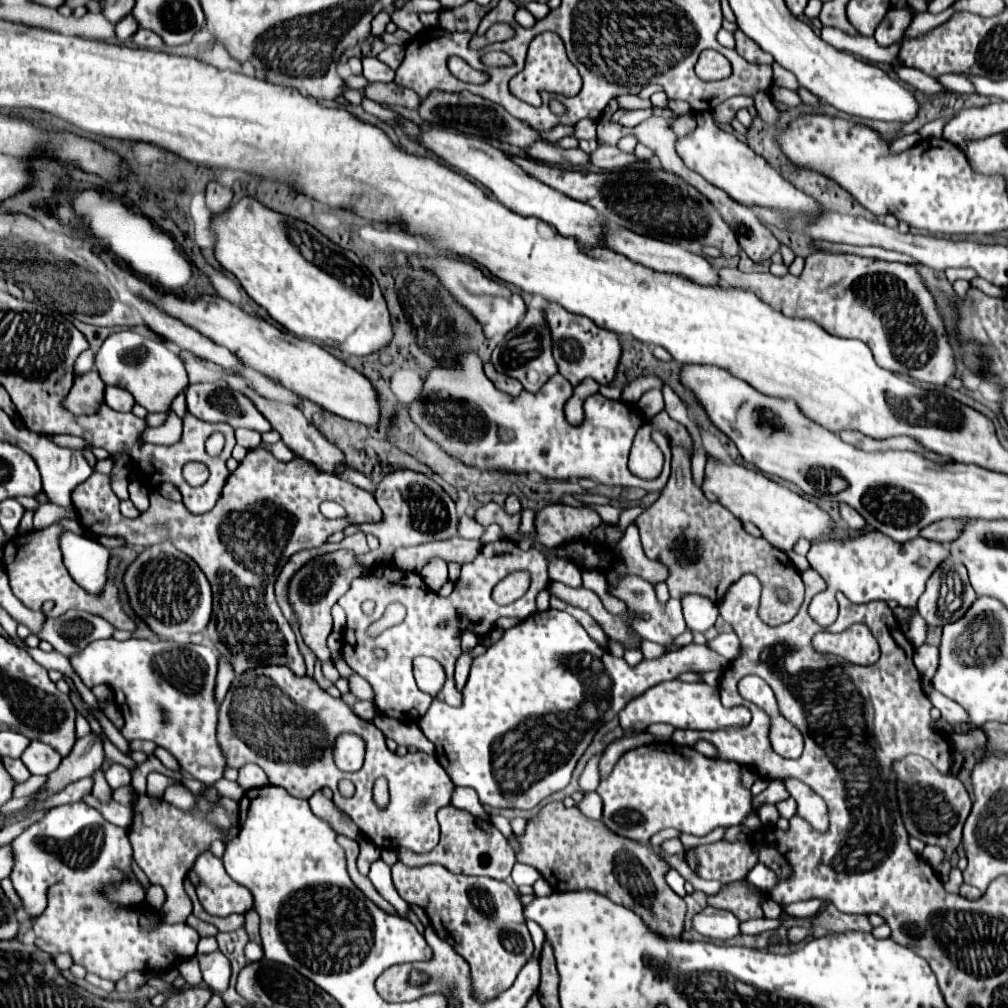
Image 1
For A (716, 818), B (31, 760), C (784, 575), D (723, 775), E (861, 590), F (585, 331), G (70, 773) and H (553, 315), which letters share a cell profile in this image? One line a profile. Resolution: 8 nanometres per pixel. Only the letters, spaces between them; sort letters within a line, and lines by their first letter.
A D
B
C
E
F H
G

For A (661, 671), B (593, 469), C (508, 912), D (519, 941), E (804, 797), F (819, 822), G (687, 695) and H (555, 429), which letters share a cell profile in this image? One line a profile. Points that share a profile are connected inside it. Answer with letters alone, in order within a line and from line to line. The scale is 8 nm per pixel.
A
B H
C D
E F
G

